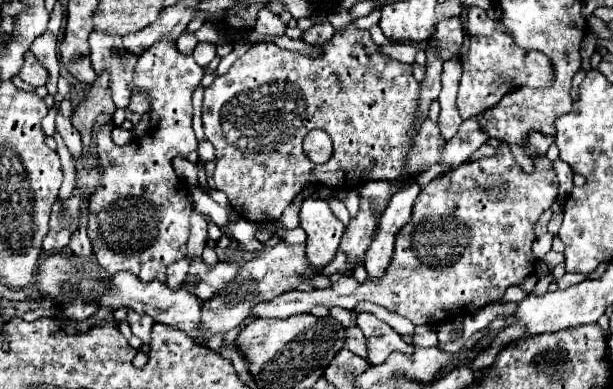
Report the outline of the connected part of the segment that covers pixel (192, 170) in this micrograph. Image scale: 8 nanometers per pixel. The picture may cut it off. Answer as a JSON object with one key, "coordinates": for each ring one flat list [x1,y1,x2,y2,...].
{"coordinates":[[174,158,174,170,180,178,184,178,186,184,190,186,196,186,198,184,198,170,196,170,196,164,184,160,184,158]]}

